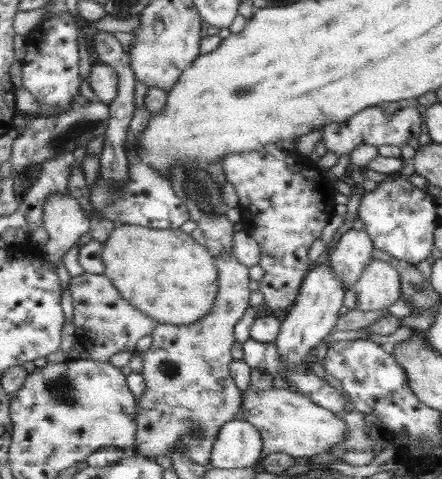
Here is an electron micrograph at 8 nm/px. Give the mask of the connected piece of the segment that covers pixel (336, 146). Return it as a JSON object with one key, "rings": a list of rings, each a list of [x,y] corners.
{"rings":[[[414,105],[399,109],[397,112],[386,112],[380,106],[366,108],[359,115],[353,116],[347,122],[328,124],[323,133],[323,142],[327,150],[340,156],[352,154],[362,144],[380,147],[393,145],[402,148],[410,146],[410,140],[419,139],[426,132],[422,112]]]}

